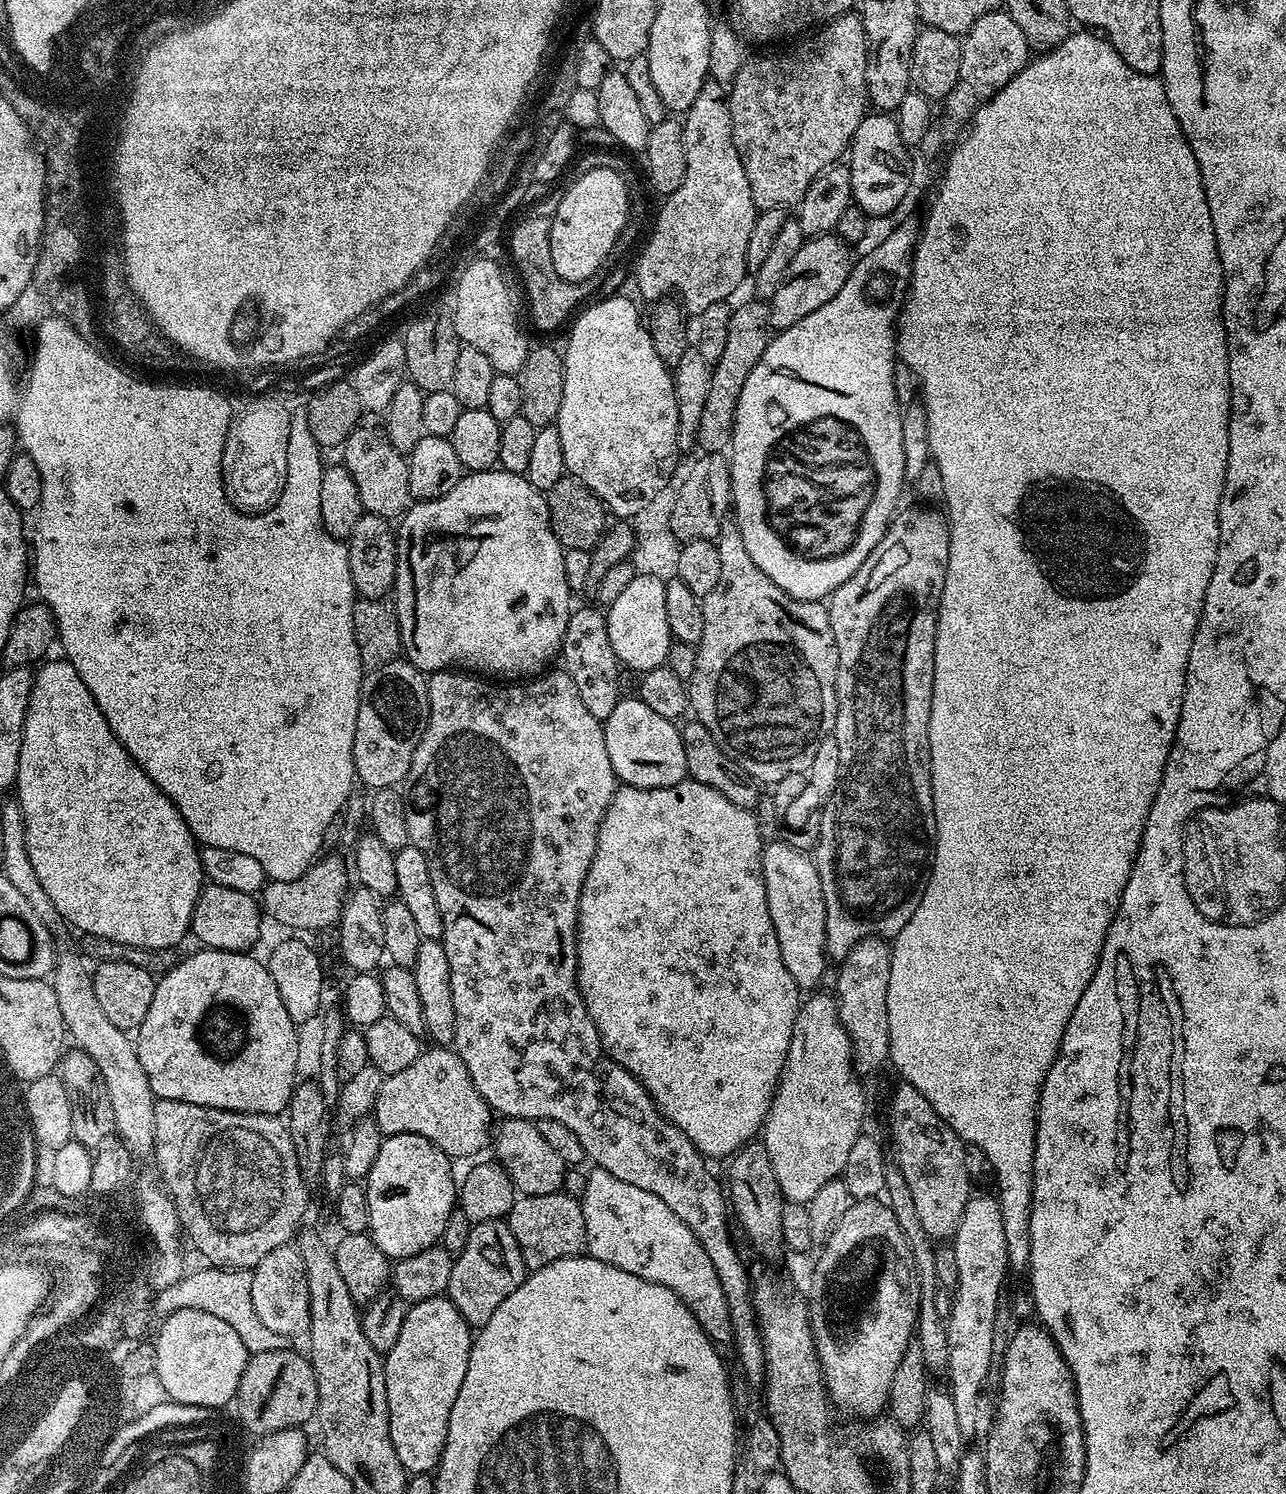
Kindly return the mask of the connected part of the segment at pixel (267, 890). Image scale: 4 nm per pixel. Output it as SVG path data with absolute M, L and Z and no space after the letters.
M328 854L317 859L311 868L293 880L274 880L265 883L262 889L262 908L268 912L280 924L288 928L297 928L297 933L320 932L337 923L340 919L340 911L344 909L344 901L348 899L350 883L350 868L336 857L336 854Z

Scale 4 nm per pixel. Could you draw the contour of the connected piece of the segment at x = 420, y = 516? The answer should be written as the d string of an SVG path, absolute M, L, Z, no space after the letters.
M493 470L491 472L468 472L460 477L454 490L446 490L433 500L417 500L404 513L396 532L396 582L394 585L394 607L400 627L400 647L409 664L425 674L445 670L467 670L483 674L488 678L503 678L516 682L521 678L532 678L543 673L552 659L557 659L564 646L564 635L569 618L574 611L574 593L566 582L564 549L552 529L552 519L545 493L539 492L528 477L518 472Z

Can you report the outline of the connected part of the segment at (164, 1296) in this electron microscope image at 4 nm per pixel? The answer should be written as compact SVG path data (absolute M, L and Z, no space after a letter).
M204 1266L204 1269L198 1272L189 1271L180 1277L178 1282L174 1282L166 1288L161 1288L154 1296L154 1312L157 1317L163 1318L174 1314L178 1310L202 1310L204 1313L212 1314L216 1318L229 1323L231 1327L238 1333L238 1338L242 1340L242 1344L246 1346L248 1352L253 1355L262 1351L274 1350L278 1347L278 1338L271 1329L267 1329L267 1325L263 1324L255 1313L254 1302L250 1295L253 1286L253 1276L251 1269L229 1269L217 1268L215 1266Z

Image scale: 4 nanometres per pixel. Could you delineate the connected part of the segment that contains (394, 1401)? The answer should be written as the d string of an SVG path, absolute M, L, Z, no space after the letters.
M447 1295L415 1301L404 1313L402 1334L383 1357L390 1439L408 1474L428 1474L440 1465L454 1398L470 1362L473 1329Z

